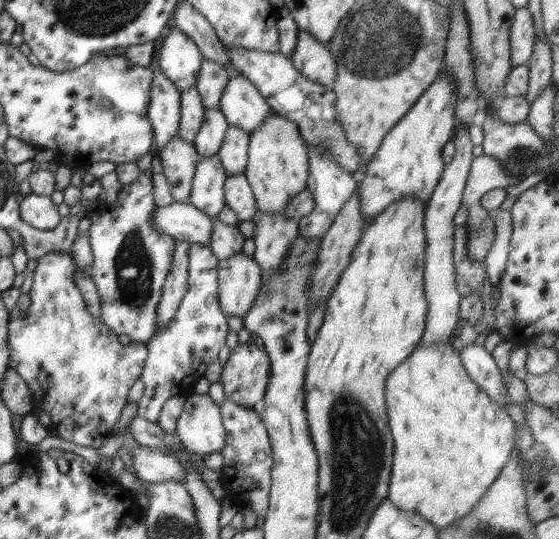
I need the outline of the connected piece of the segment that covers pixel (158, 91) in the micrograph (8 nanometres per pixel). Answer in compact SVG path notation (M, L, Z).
M161 70L154 71L147 117L152 125L152 145L156 156L159 148L165 147L178 135L181 94Z

